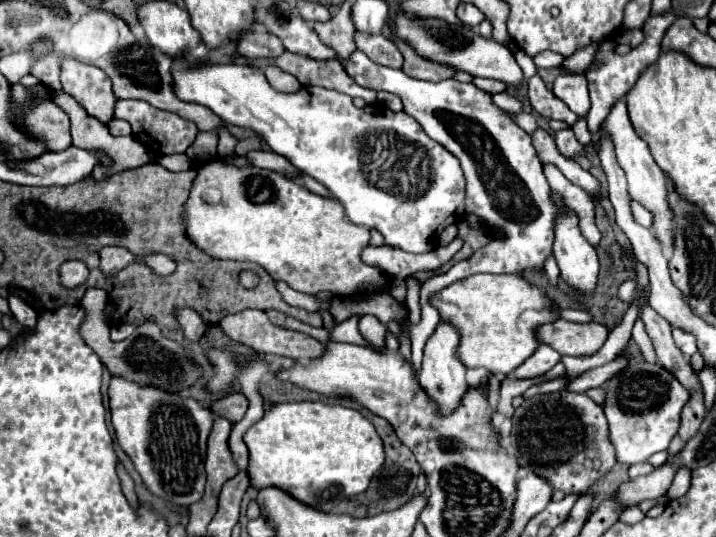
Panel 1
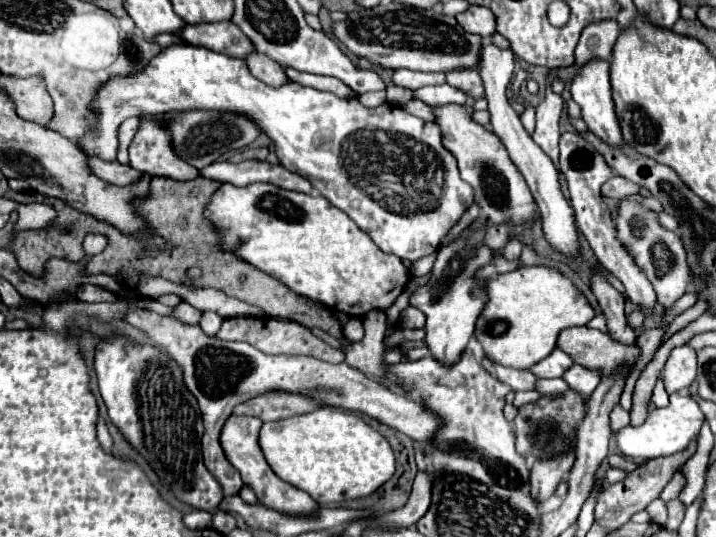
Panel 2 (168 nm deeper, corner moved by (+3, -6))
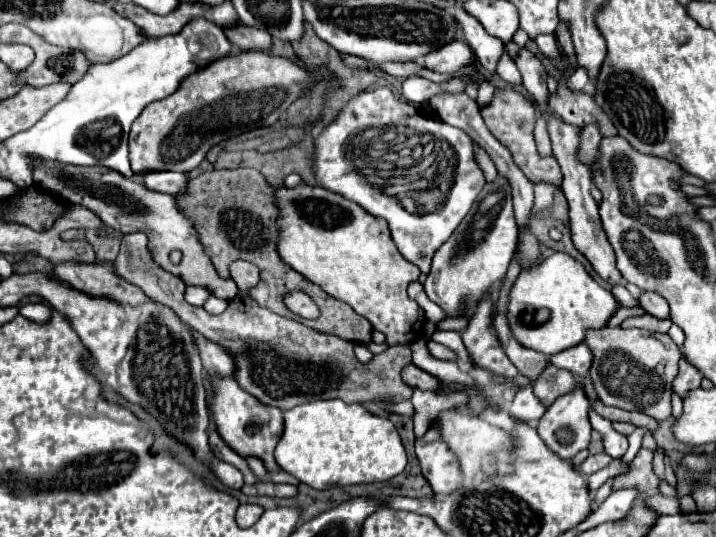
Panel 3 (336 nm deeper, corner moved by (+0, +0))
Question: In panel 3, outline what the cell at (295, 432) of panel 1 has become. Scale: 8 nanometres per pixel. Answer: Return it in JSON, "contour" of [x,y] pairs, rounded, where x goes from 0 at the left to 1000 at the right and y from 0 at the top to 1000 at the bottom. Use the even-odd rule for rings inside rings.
{"contour":[[[478,745],[433,749],[397,767],[397,808],[385,831],[383,849],[385,849],[385,860],[399,879],[405,879],[419,898],[441,912],[455,912],[464,905],[508,901],[508,898],[536,898],[556,886],[570,864],[559,808],[542,778],[531,778],[514,767],[506,752],[483,752]]]}

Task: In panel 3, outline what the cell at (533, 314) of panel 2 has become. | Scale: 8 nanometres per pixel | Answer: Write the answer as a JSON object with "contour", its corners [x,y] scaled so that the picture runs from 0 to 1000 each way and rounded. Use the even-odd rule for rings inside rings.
{"contour":[[[774,469],[751,495],[726,507],[715,533],[709,596],[718,629],[729,644],[771,663],[813,641],[821,615],[849,607],[849,596],[858,588],[863,570],[858,547],[841,536],[804,480],[791,469]],[[760,577],[765,585],[760,585]]]}

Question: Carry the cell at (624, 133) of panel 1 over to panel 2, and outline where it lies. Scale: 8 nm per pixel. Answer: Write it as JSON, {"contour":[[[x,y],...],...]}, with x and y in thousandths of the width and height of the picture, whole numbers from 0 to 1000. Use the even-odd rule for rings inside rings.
{"contour":[[[825,112],[811,127],[811,138],[797,153],[797,179],[811,197],[814,223],[820,227],[823,242],[834,250],[845,268],[851,272],[873,272],[867,235],[862,227],[862,212],[856,205],[856,182],[853,182],[853,153],[851,153],[851,115],[848,112]]]}

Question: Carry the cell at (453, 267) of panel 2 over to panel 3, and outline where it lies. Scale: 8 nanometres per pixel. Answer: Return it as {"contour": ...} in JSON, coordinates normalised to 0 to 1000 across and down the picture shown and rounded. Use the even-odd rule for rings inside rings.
{"contour":[[[696,324],[693,335],[673,350],[654,402],[606,473],[603,503],[592,525],[598,555],[609,562],[623,588],[659,588],[670,555],[707,510],[721,466],[721,447],[723,421],[715,391],[715,346]],[[645,566],[651,574],[645,574]]]}

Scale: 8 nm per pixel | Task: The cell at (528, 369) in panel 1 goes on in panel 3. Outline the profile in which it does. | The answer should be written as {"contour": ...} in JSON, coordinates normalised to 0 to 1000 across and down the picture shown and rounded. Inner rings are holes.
{"contour":[[[807,641],[802,648],[793,648],[788,655],[779,655],[779,659],[768,663],[768,674],[777,678],[779,685],[796,689],[810,708],[818,708],[821,689],[827,682],[827,652],[818,641]]]}

